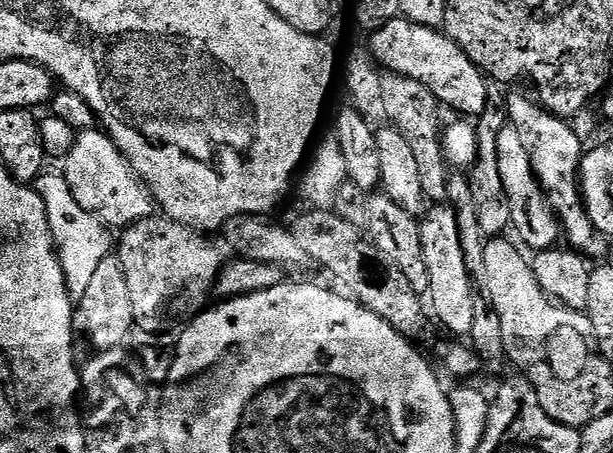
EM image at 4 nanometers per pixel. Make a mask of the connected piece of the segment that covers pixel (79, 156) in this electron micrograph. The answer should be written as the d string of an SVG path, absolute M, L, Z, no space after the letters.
M101 128L86 129L74 139L69 154L63 158L62 174L72 191L73 198L84 211L101 218L103 224L123 229L145 217L153 216L155 205L149 190L139 181L121 151L115 147Z

